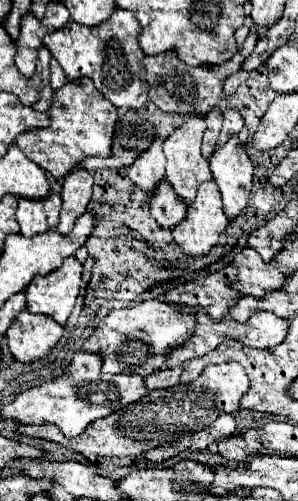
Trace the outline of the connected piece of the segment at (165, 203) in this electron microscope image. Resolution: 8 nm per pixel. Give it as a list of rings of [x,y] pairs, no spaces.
[[[167,181],[161,183],[161,187],[157,187],[157,195],[149,199],[149,205],[153,219],[163,227],[173,227],[181,223],[181,219],[187,213],[187,205],[181,203],[181,199],[177,199],[177,193],[169,187]]]

